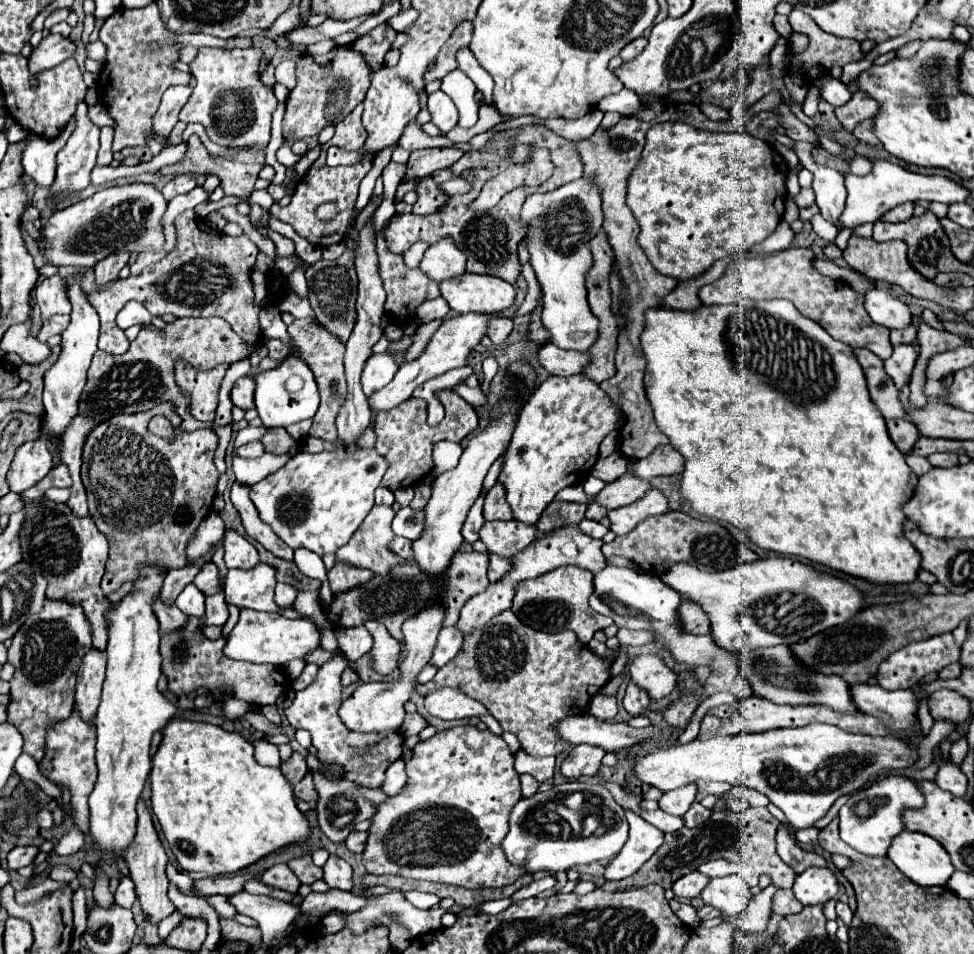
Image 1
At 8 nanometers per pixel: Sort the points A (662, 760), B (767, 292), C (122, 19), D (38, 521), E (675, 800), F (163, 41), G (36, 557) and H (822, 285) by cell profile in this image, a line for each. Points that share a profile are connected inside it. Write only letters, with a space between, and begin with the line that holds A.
A
B H
C F
D G
E

